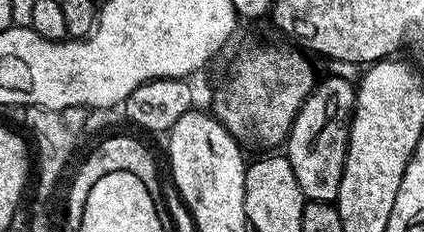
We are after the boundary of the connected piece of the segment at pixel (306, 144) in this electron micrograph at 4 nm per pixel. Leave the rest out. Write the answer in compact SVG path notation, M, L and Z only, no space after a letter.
M327 76L327 79L320 81L312 90L311 94L301 104L301 108L297 112L297 116L291 125L291 131L287 133L285 143L285 153L289 164L293 164L293 176L297 176L297 184L301 188L304 199L308 202L335 202L338 196L338 188L341 187L342 170L345 168L347 142L350 140L351 117L355 110L356 83L350 82L347 76Z

